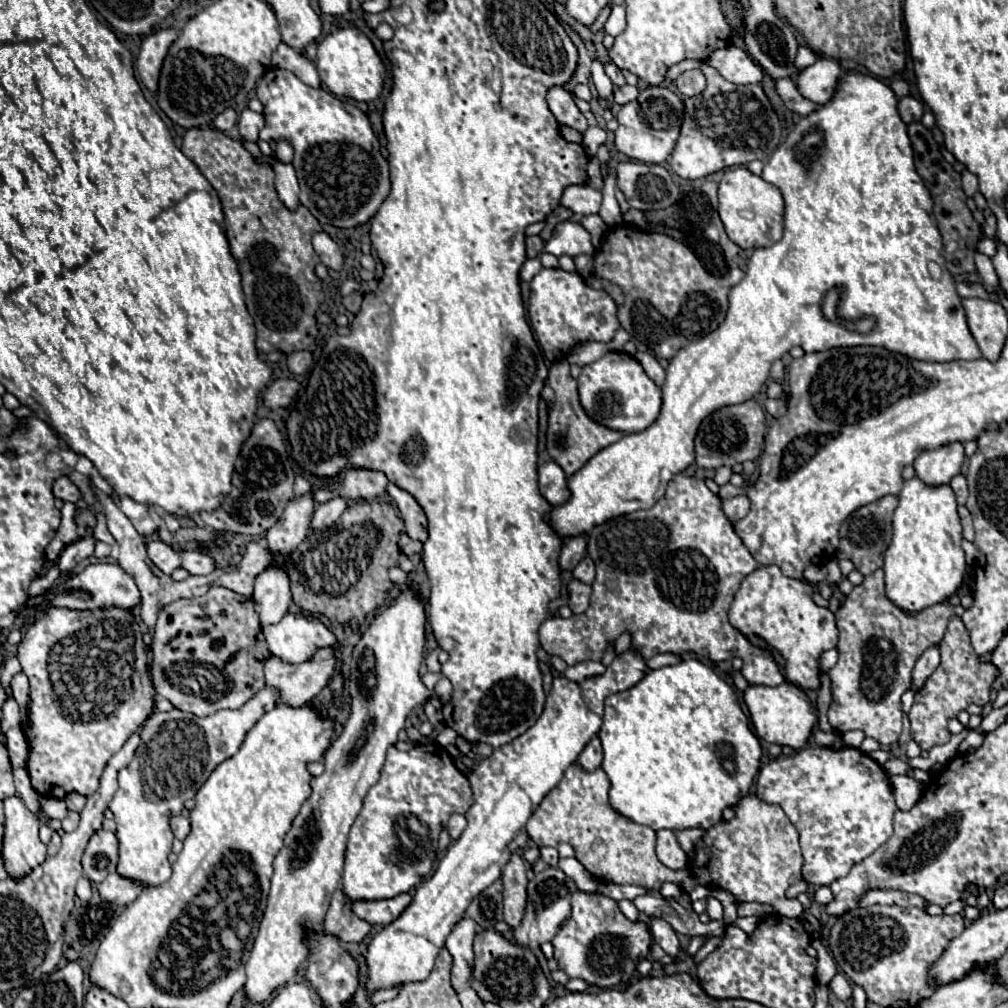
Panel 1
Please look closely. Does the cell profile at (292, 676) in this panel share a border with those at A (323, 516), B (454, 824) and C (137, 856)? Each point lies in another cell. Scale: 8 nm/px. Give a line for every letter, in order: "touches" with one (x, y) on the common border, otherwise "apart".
A: apart
B: apart
C: touches (275, 688)

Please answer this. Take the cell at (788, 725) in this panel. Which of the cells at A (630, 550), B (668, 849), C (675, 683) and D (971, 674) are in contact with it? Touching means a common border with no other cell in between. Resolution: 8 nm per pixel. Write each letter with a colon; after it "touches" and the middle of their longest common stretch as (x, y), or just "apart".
A: touches (768, 685)
B: apart
C: touches (757, 736)
D: apart

